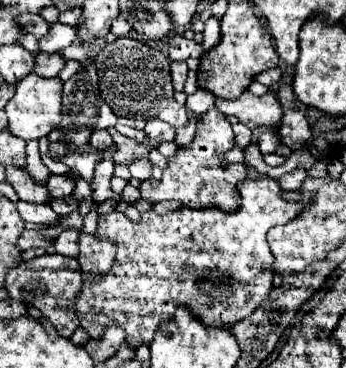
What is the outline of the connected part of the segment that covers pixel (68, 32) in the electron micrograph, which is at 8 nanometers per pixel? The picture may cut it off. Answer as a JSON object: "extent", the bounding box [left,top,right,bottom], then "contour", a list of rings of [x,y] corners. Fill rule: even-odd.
{"extent":[39,23,75,51],"contour":[[[53,23],[51,31],[39,39],[39,47],[41,51],[61,51],[67,45],[71,45],[71,41],[75,39],[75,25],[65,25],[65,23]]]}

